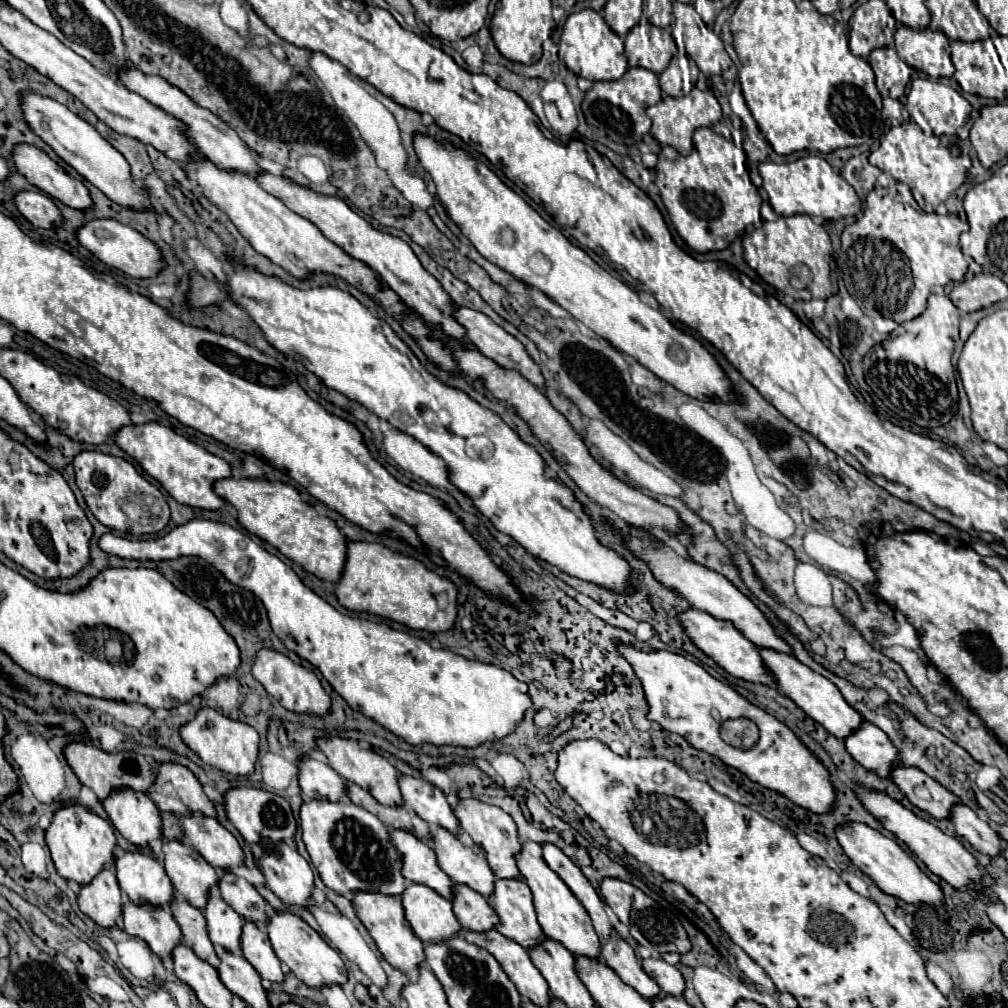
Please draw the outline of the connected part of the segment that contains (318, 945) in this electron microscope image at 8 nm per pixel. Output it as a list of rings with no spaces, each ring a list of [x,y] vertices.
[[[276,911],[274,917],[268,917],[266,933],[270,937],[270,943],[272,943],[278,959],[282,963],[286,963],[288,969],[308,987],[322,989],[326,985],[344,985],[348,981],[348,971],[346,971],[344,961],[338,955],[338,951],[334,951],[312,927],[308,927],[294,913]]]

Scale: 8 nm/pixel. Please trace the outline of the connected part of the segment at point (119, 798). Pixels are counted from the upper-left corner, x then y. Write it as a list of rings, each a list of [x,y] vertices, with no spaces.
[[[116,789],[102,805],[128,843],[150,849],[150,843],[162,837],[160,811],[146,795],[130,789]]]

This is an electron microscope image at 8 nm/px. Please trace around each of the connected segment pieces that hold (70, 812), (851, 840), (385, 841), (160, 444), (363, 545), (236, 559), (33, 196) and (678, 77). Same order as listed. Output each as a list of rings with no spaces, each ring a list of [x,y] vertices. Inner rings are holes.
[[[68,805],[54,813],[52,825],[46,831],[46,845],[52,853],[52,861],[60,877],[68,881],[76,881],[78,885],[90,885],[90,881],[106,869],[106,865],[114,863],[116,851],[116,837],[114,829],[108,821],[98,817],[96,813],[88,811],[82,805]]]
[[[844,823],[836,827],[836,839],[850,861],[864,871],[884,893],[898,897],[906,903],[926,903],[926,905],[942,905],[942,891],[940,887],[920,871],[920,867],[910,859],[894,839],[882,835],[880,831],[864,825],[864,823]]]
[[[306,801],[300,809],[300,829],[310,859],[324,885],[338,895],[352,897],[354,893],[364,891],[400,897],[402,889],[406,889],[408,883],[400,871],[402,861],[398,861],[398,849],[390,845],[386,825],[352,801]],[[370,879],[374,881],[368,883]]]
[[[144,423],[144,425],[126,425],[114,433],[112,441],[128,453],[132,459],[136,459],[142,469],[154,477],[170,497],[174,497],[178,503],[188,507],[200,507],[200,509],[218,509],[224,501],[212,491],[212,483],[218,479],[230,477],[230,465],[208,453],[206,449],[198,447],[196,443],[176,435],[170,427],[164,427],[160,423]]]
[[[348,541],[346,563],[336,583],[338,603],[350,611],[368,611],[410,629],[448,631],[456,621],[456,585],[424,567],[418,559],[392,551],[382,543]]]
[[[192,519],[168,535],[160,539],[126,539],[114,533],[106,533],[100,537],[100,549],[108,555],[120,559],[150,559],[150,561],[164,561],[164,559],[178,559],[182,555],[196,555],[212,563],[226,579],[234,585],[250,589],[266,607],[272,631],[278,639],[288,647],[288,651],[296,653],[300,659],[306,659],[310,665],[320,669],[324,679],[332,685],[332,689],[354,709],[362,715],[370,717],[384,729],[392,731],[396,737],[404,739],[410,745],[430,743],[436,747],[452,745],[452,747],[478,747],[486,741],[498,741],[516,731],[518,721],[522,721],[524,713],[532,707],[532,699],[528,695],[528,685],[518,681],[512,673],[466,659],[452,651],[434,649],[424,639],[412,637],[404,631],[390,629],[386,623],[374,623],[360,617],[348,617],[328,605],[322,597],[318,597],[312,589],[308,589],[298,575],[280,561],[276,555],[268,553],[260,545],[256,545],[248,535],[238,529],[232,529],[226,523],[206,521],[206,519]]]
[[[20,191],[14,197],[14,203],[18,211],[34,225],[50,229],[52,225],[58,225],[62,221],[60,209],[54,205],[54,201],[40,191]]]
[[[676,57],[670,61],[668,69],[658,75],[658,79],[660,79],[660,89],[664,95],[682,97],[682,73],[680,73]]]

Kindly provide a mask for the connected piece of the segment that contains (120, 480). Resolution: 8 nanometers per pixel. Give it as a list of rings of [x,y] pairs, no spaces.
[[[82,451],[80,455],[74,457],[74,469],[76,469],[76,483],[84,495],[86,505],[90,507],[94,517],[108,529],[132,535],[150,535],[162,531],[168,525],[170,509],[160,489],[148,483],[134,469],[134,465],[130,465],[122,457],[98,451]]]

